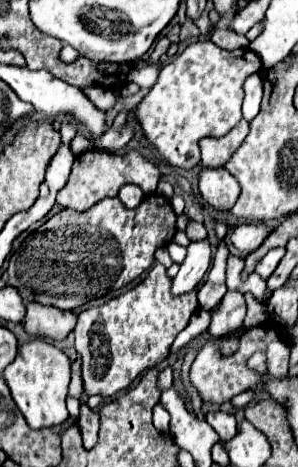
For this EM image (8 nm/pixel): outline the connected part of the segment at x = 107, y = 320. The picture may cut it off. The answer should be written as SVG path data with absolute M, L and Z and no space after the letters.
M156 263L148 277L134 289L100 307L82 311L74 327L74 349L82 357L84 395L102 395L104 399L110 399L118 391L128 389L142 371L162 363L168 357L176 335L188 325L196 309L196 291L174 297L170 293L170 277L166 275L166 267Z

